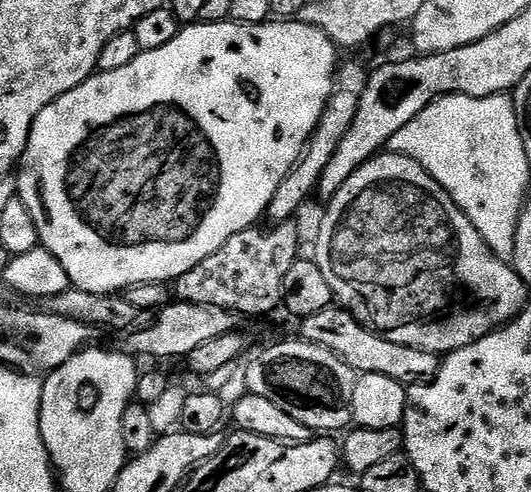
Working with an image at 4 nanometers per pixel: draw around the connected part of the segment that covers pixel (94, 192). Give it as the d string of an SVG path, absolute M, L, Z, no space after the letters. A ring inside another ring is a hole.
M269 20L247 26L241 22L202 22L188 24L181 29L170 44L162 44L157 50L146 50L126 68L114 72L93 73L81 86L55 98L32 121L32 131L24 154L18 163L18 197L26 204L34 224L38 228L40 245L58 256L62 268L66 268L69 283L77 290L91 294L114 294L127 291L130 286L143 282L171 283L190 268L202 264L206 256L218 252L230 236L243 230L251 230L259 218L268 213L270 200L278 192L278 184L286 180L290 168L304 152L312 134L322 120L322 112L336 86L338 69L337 46L318 28L299 20Z

